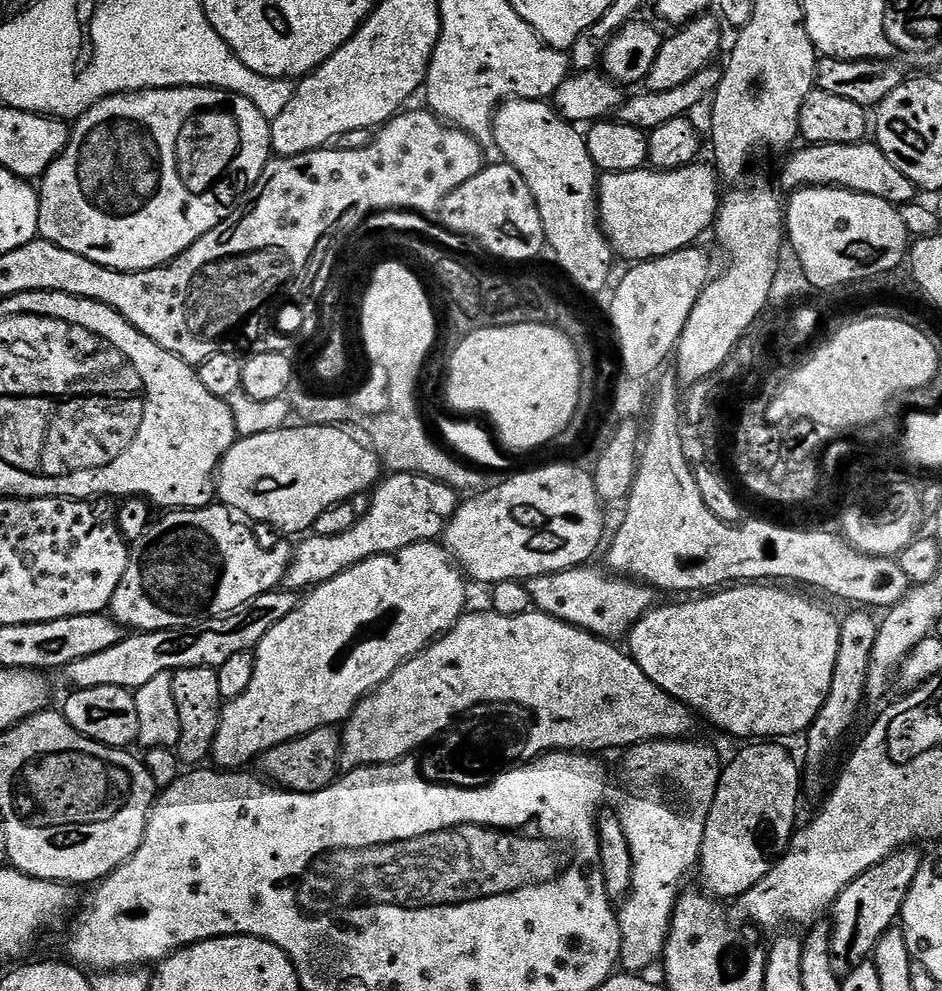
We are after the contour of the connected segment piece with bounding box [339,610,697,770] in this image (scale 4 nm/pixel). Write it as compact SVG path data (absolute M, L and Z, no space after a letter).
M491 610L471 612L461 616L451 631L400 666L377 691L357 702L356 709L343 721L344 732L339 733L339 763L345 769L399 762L412 744L420 744L424 736L448 724L452 712L460 712L460 708L468 708L476 700L520 700L520 704L532 704L536 708L536 732L532 732L528 752L535 759L550 752L601 754L607 748L627 750L645 740L683 740L693 735L697 717L692 709L666 694L613 641L535 610L516 618L506 618Z

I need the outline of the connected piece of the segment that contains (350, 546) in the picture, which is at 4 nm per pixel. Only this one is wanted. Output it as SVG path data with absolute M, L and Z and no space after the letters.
M412 472L385 475L371 493L371 498L370 510L364 517L356 520L350 530L329 536L308 534L301 539L305 540L300 545L295 545L292 560L284 575L283 587L287 591L307 593L370 558L385 556L406 546L435 541L443 537L444 530L458 507L458 493L455 488L425 476L416 476Z

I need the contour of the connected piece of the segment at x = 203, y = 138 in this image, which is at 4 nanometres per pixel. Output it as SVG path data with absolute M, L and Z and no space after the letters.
M151 88L145 92L123 92L117 96L111 96L105 100L99 100L94 106L90 106L90 110L86 110L81 116L76 117L68 134L68 145L60 151L60 157L44 171L43 176L39 177L39 239L49 240L52 244L62 246L62 250L70 250L74 254L82 254L82 258L90 258L90 262L98 262L102 266L111 268L113 272L145 272L151 268L161 268L162 265L168 264L172 260L177 260L187 248L194 246L194 242L198 242L198 238L202 238L202 234L210 234L210 230L214 230L214 226L218 226L227 216L232 215L234 209L237 207L238 201L247 196L248 191L250 191L250 189L254 186L254 182L258 182L258 178L262 174L262 170L268 165L269 159L272 155L272 126L270 121L268 121L267 118L260 113L258 106L254 106L254 102L250 102L246 98L242 98L233 92L222 92L218 88Z

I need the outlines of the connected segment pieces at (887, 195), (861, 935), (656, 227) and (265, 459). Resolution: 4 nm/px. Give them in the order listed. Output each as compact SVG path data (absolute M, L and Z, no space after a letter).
M875 142L814 144L803 147L797 147L787 157L789 160L784 164L784 173L781 174L780 180L788 187L788 190L849 188L851 192L870 194L874 198L882 198L897 206L911 204L917 199L916 184L910 182L910 178L906 178L906 174L902 174L902 170L898 170L892 165L890 158L886 158L886 154L882 154L882 150Z
M907 847L886 857L876 867L860 875L839 895L830 912L832 916L832 968L846 974L854 966L869 959L882 934L899 919L906 894L920 869L923 855L918 849Z
M697 162L673 172L658 172L647 167L636 172L605 172L598 180L598 224L612 251L627 262L656 260L671 252L695 245L704 231L713 227L720 210L722 184L715 167Z
M301 423L298 428L292 427L285 426L270 434L254 434L237 439L232 449L220 460L216 490L219 503L231 508L233 513L249 521L269 524L280 532L304 534L311 529L318 514L330 510L330 506L343 504L359 492L369 491L381 479L382 460L367 443L359 444L350 433L343 432L343 427L335 424Z

